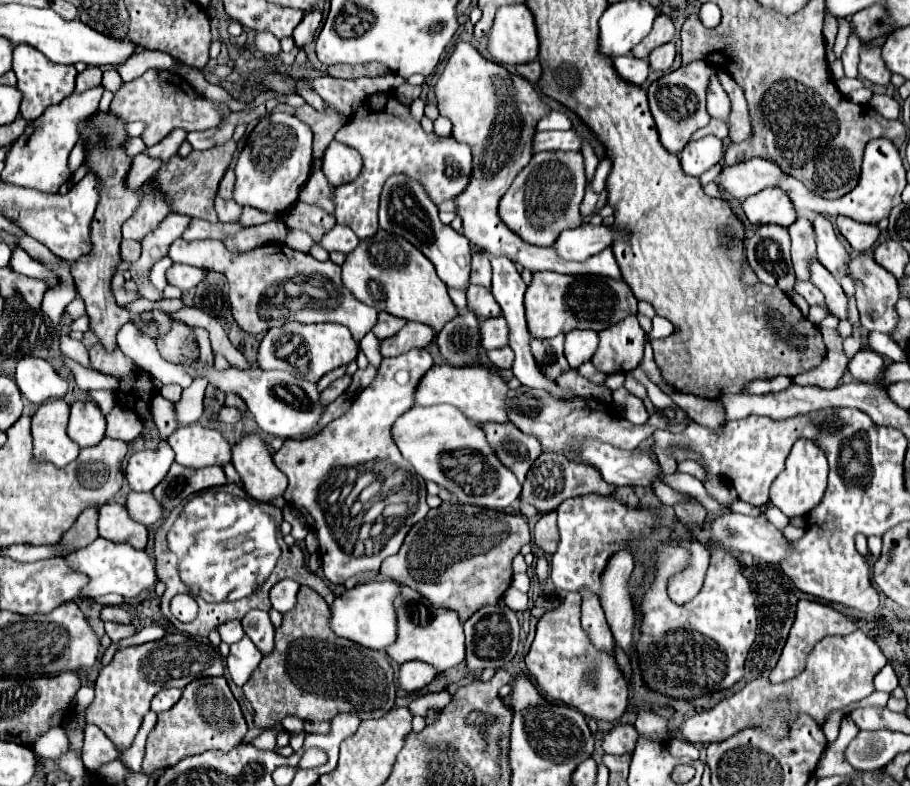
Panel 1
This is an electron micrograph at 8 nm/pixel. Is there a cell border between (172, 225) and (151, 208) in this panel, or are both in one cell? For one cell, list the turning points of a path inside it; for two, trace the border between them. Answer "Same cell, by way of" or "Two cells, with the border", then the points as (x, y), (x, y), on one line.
Two cells, with the border (141, 242), (149, 232), (152, 232), (160, 224), (160, 221), (163, 221), (169, 215), (170, 212)

